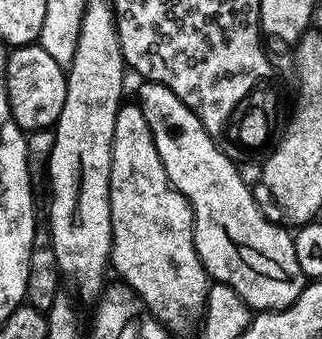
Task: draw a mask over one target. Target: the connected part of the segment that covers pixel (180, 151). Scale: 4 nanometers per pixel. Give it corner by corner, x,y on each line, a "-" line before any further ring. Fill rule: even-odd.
140,81
137,105
145,116
149,128
153,132
153,140
157,144
157,156
161,156
161,164
165,164
165,172
171,185
177,192
187,198
193,215
193,235
195,237
195,252
208,275
216,283
233,288
237,296
246,306
255,312
270,312
284,310
292,306
301,296
305,279
301,272
301,264
295,262
295,240
290,233
286,234
275,222
267,222
261,207
255,203
252,187
245,184
244,175
228,158
218,144
203,131
204,119
192,112
179,97
165,84

